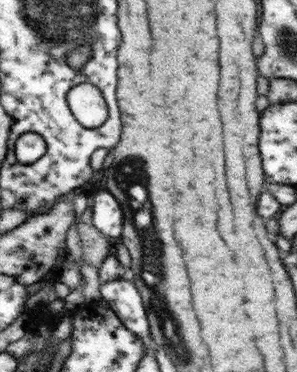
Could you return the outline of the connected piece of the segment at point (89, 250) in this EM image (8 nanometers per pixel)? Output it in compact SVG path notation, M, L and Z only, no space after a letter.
M90 205L82 212L82 216L78 218L76 229L82 243L84 254L82 258L89 265L99 268L110 253L114 242L94 227Z

